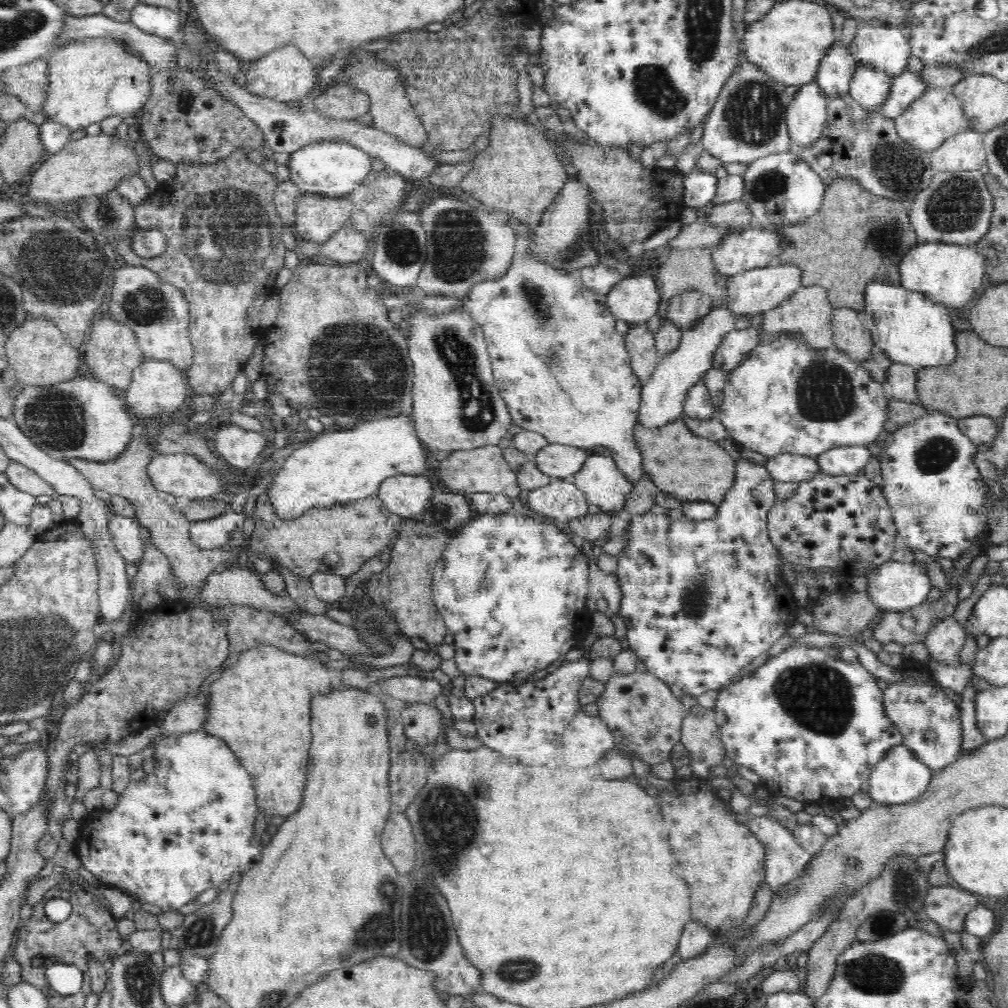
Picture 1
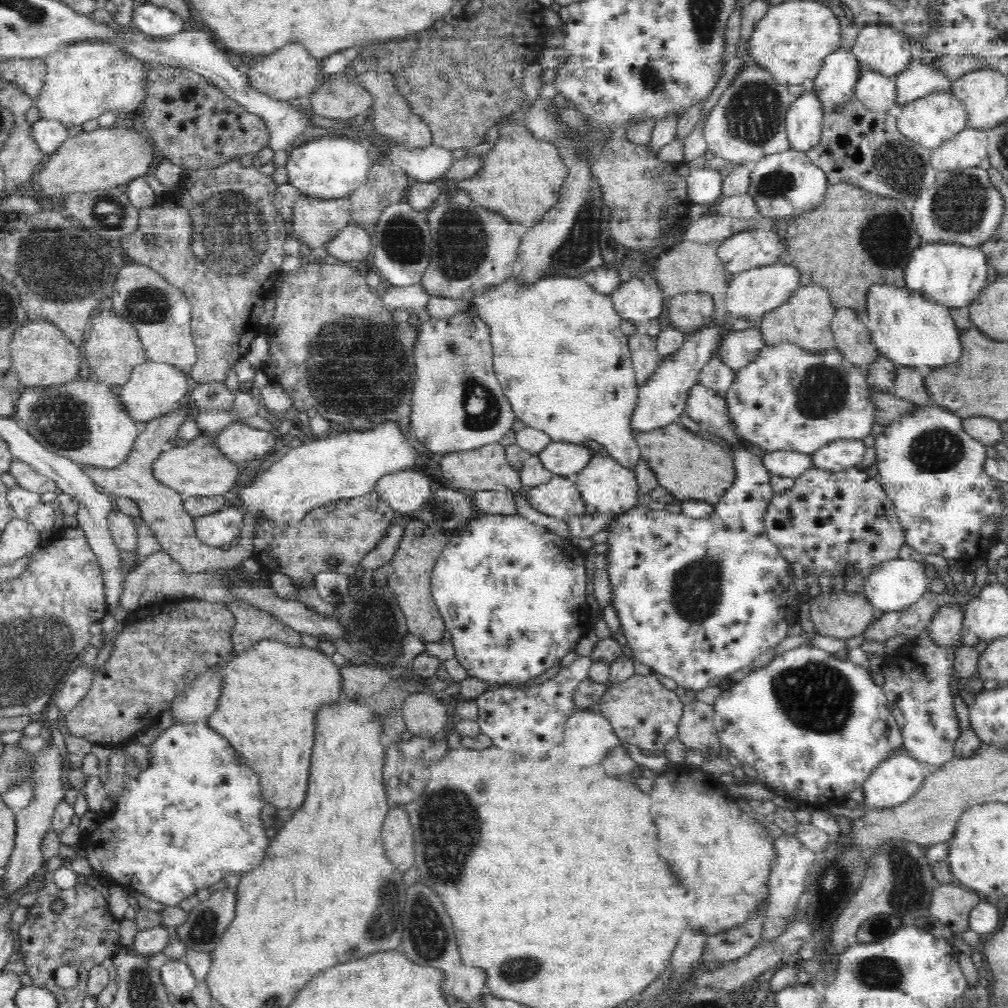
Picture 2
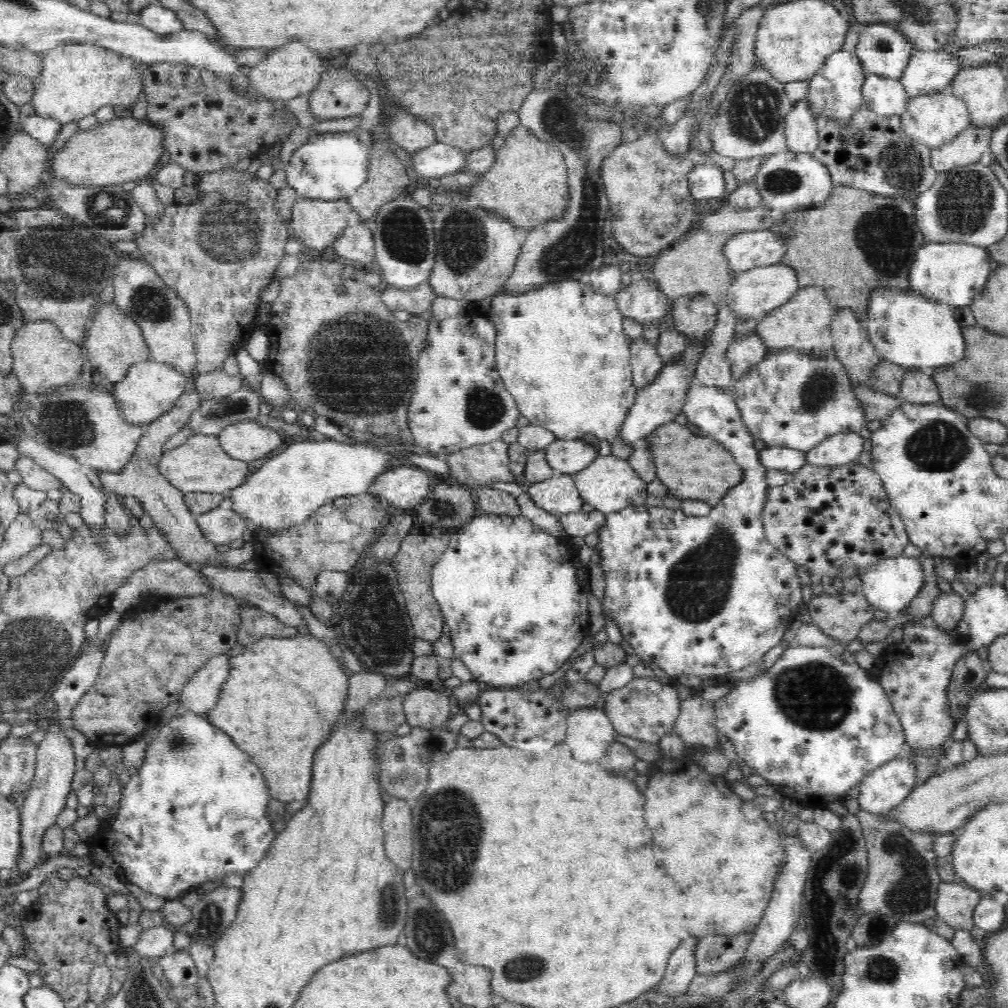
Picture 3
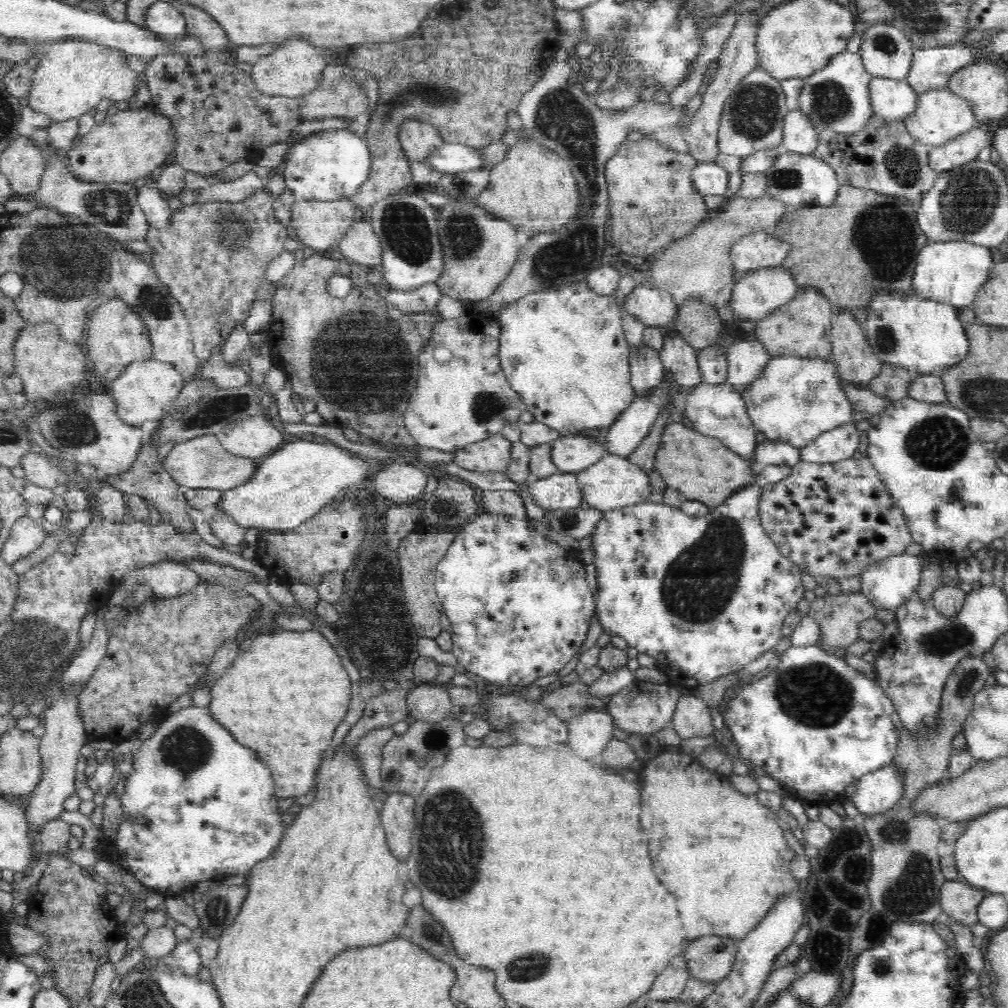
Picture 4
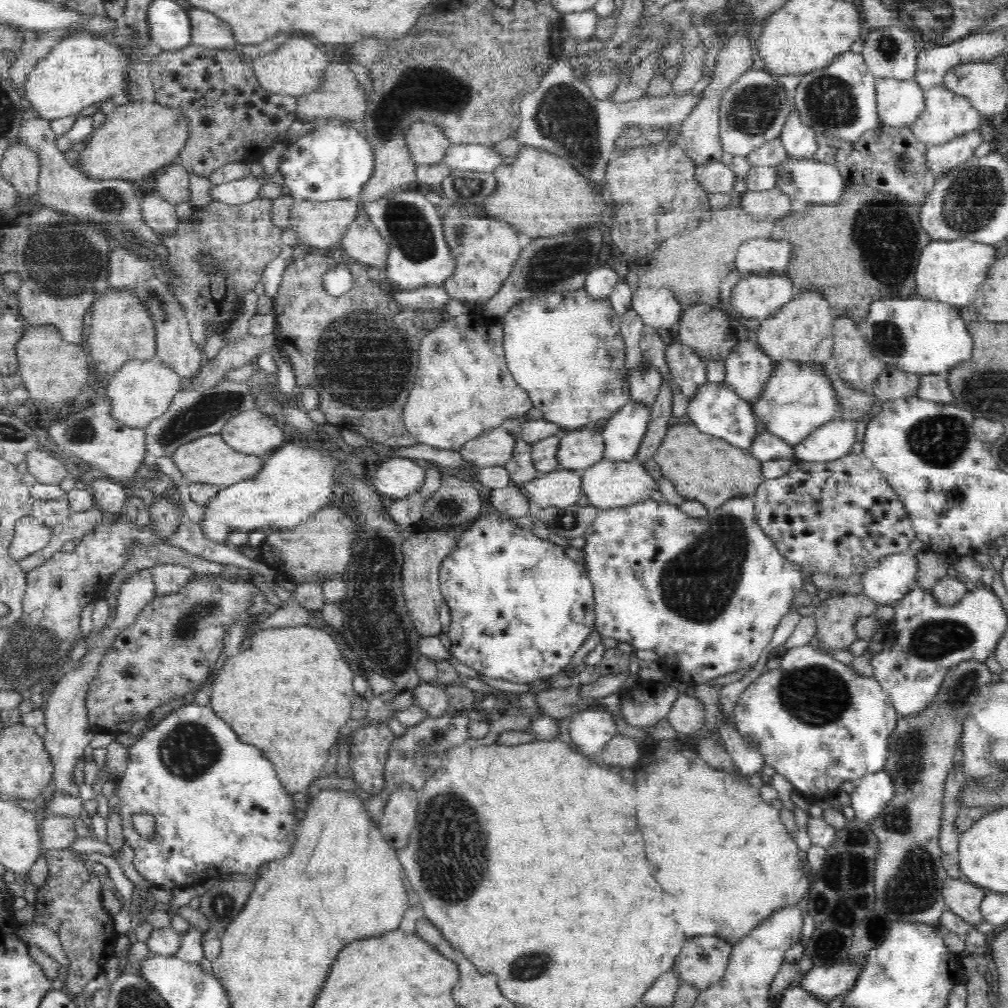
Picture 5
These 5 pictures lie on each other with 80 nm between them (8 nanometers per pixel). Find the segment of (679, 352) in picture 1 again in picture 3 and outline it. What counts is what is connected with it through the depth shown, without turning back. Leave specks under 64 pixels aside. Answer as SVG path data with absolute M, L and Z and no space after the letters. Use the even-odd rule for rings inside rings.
M698 343L691 345L683 352L683 357L677 363L664 365L659 372L659 375L648 385L637 389L636 398L632 408L630 408L626 421L622 424L620 437L624 443L636 446L642 443L649 434L652 434L656 428L665 425L666 422L672 423L676 416L683 412L685 398L689 388L695 384L696 366L698 360L706 348L706 343Z

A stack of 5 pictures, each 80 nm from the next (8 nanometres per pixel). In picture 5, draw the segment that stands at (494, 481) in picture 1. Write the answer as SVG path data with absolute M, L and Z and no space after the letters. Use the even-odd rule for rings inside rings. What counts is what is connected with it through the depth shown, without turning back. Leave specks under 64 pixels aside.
M503 427L492 428L482 436L468 440L459 448L460 456L477 468L505 466L512 458L516 439Z

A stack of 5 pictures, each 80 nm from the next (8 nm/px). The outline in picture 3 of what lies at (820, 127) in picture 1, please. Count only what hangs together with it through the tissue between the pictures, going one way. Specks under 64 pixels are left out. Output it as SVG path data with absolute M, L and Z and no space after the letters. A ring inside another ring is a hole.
M804 98L793 104L785 116L787 150L795 153L811 153L818 149L819 132L816 126L818 115L808 107Z

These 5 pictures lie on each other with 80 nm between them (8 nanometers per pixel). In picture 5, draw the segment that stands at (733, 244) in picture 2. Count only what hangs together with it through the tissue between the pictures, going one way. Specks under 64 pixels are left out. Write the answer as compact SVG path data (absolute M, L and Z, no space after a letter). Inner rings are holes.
M755 238L739 246L735 269L740 276L785 274L792 245L786 240Z

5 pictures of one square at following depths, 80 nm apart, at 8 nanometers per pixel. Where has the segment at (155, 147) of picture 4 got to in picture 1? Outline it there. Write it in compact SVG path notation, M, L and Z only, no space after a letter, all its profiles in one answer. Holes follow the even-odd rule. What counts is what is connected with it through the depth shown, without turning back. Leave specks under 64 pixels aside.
M114 134L86 135L80 140L72 140L63 150L50 155L25 187L23 198L36 202L40 207L56 202L68 203L90 197L104 195L114 190L124 176L138 174L140 158L130 143L114 137Z

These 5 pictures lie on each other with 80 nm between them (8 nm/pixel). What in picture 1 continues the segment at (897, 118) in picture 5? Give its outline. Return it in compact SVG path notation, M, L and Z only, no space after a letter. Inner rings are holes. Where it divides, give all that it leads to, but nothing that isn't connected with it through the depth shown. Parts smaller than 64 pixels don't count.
M859 64L848 93L862 108L876 111L886 102L892 83L893 76L888 73Z

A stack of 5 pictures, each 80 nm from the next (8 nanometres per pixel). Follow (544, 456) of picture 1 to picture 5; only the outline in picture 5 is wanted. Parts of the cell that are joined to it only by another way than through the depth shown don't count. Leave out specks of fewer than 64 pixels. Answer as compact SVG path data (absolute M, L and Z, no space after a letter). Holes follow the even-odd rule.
M594 425L567 431L559 440L559 468L576 471L600 462L605 450L601 432L601 429Z

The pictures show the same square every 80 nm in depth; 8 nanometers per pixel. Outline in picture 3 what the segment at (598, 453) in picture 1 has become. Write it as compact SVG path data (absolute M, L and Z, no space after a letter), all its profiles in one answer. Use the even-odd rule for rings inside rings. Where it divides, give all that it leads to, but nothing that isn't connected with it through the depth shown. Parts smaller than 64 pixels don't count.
M598 455L586 468L573 474L573 478L583 502L607 515L623 508L640 506L647 498L647 482L637 475L627 460L617 456Z

